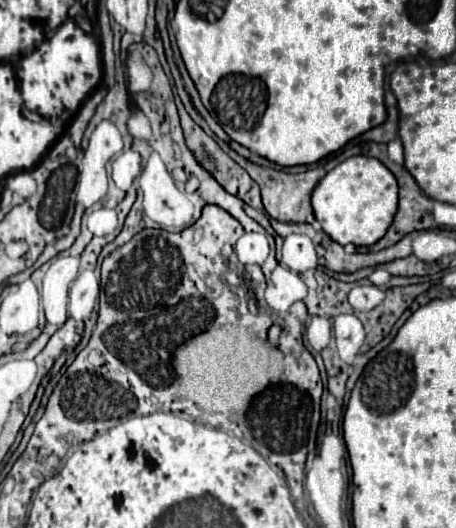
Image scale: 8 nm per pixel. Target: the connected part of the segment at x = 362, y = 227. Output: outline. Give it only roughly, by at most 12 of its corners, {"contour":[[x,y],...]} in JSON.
{"contour":[[349,157],[311,195],[339,245],[369,247],[399,187],[379,159]]}

